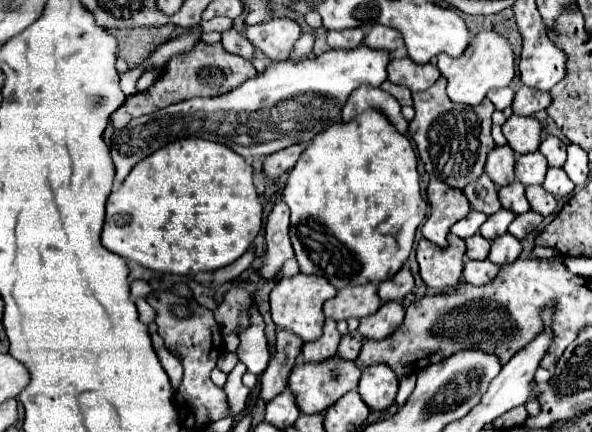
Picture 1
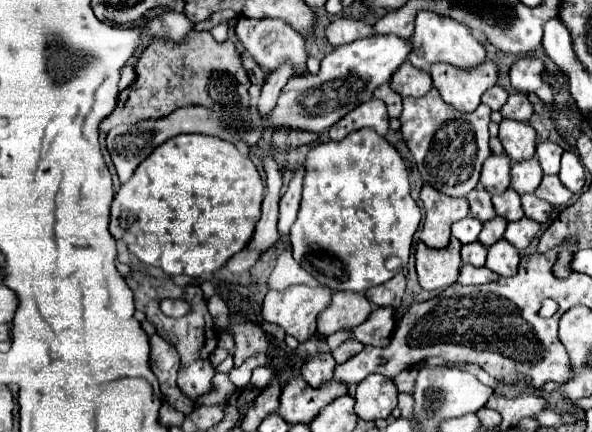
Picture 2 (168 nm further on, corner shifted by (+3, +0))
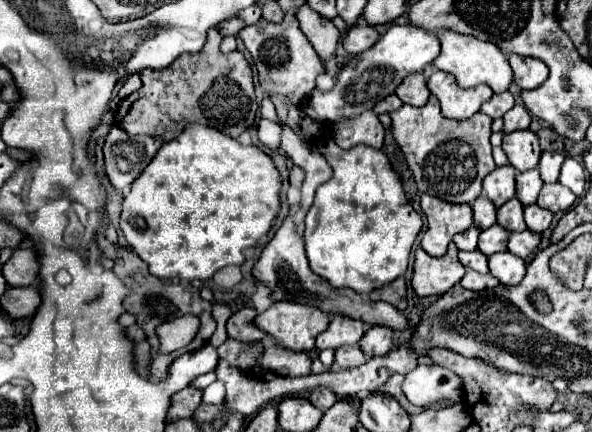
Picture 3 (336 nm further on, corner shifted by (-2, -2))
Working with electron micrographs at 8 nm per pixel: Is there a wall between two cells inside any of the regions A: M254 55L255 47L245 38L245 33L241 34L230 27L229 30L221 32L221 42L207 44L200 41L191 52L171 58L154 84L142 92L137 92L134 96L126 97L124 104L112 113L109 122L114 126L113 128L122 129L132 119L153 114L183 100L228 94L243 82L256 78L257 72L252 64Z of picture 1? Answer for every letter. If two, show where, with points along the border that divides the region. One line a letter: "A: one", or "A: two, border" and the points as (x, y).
A: two, border (221, 42), (227, 51), (251, 61)

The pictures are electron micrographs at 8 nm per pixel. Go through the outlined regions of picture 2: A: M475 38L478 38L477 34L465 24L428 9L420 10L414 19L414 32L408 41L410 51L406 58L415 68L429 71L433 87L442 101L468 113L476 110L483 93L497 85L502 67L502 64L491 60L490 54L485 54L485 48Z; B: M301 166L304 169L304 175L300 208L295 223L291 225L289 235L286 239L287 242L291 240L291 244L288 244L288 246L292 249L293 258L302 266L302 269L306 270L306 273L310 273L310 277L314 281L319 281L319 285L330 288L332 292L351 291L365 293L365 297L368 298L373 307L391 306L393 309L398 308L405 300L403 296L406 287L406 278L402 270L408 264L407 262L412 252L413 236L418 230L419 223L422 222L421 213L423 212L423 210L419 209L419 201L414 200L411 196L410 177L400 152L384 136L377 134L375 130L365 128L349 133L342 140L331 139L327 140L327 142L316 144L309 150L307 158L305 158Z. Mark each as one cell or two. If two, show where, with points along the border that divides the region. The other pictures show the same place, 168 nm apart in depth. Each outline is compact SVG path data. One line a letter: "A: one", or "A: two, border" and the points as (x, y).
A: two, border (489, 57), (465, 68), (436, 62), (429, 67), (429, 71)
B: two, border (402, 271), (399, 271), (378, 285), (373, 285), (366, 293)

